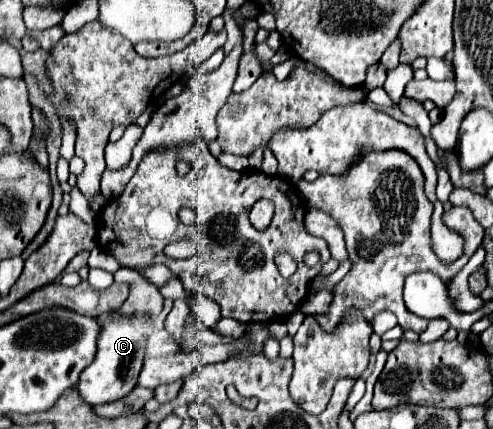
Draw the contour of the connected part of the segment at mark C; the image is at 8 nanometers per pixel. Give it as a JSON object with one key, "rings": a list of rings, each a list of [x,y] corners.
{"rings":[[[136,314],[136,316],[112,316],[108,320],[100,322],[100,334],[98,334],[98,350],[94,362],[84,368],[78,382],[78,392],[90,406],[98,406],[104,402],[114,402],[118,398],[124,398],[138,382],[138,374],[144,364],[144,352],[148,336],[152,334],[154,322],[148,316]]]}

